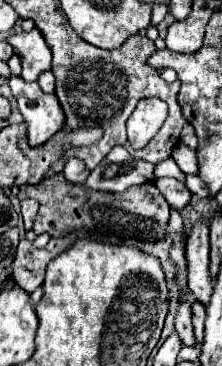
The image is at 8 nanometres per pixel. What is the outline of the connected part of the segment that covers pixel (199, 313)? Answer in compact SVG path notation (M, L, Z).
M194 300L192 302L192 324L193 327L195 327L195 337L197 337L199 343L201 343L201 339L203 339L203 323L205 317L205 307L197 300Z

